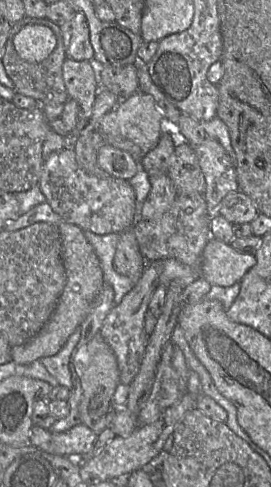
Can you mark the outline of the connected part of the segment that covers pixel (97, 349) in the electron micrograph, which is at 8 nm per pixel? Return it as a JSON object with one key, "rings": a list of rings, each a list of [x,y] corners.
{"rings":[[[98,334],[86,345],[77,346],[72,354],[72,364],[79,376],[83,391],[79,405],[81,423],[99,435],[103,430],[109,428],[117,410],[114,403],[114,393],[120,381],[116,356]]]}

